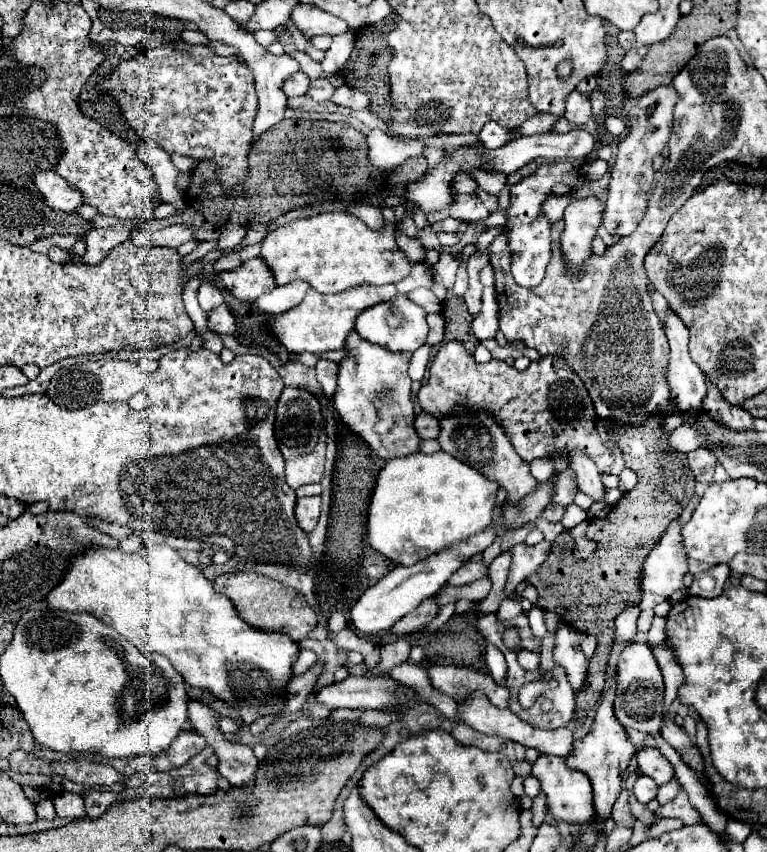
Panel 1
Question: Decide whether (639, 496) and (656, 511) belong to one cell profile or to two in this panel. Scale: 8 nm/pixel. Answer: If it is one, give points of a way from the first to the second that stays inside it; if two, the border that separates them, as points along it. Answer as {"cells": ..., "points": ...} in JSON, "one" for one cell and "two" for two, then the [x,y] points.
{"cells":"one","points":[[642,510]]}

